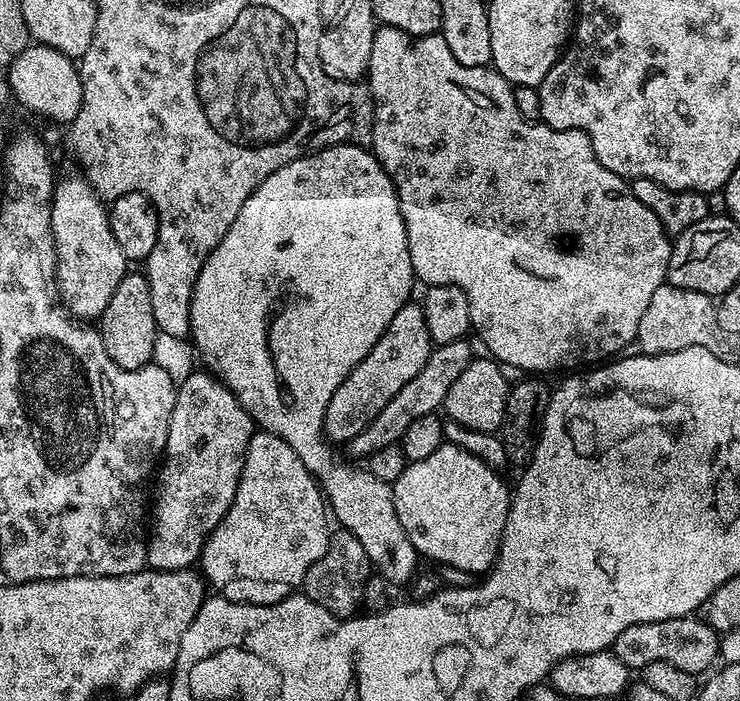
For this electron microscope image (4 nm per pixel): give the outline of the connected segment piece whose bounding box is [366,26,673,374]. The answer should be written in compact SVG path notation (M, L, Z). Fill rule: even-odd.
M377 27L374 46L370 50L366 83L374 101L370 150L391 178L400 199L413 277L419 283L421 280L424 286L449 284L458 286L458 290L466 294L470 302L472 328L490 353L491 359L501 365L509 364L519 368L524 374L548 374L544 372L556 372L559 368L572 370L577 366L596 366L623 353L627 349L624 347L635 341L638 322L642 322L642 313L650 303L654 290L658 290L658 286L667 281L673 241L656 215L643 202L638 202L638 198L634 198L631 183L625 177L606 170L602 162L598 162L588 135L577 128L562 130L551 128L543 122L527 120L522 110L518 110L513 85L506 78L502 78L488 66L462 66L462 62L458 62L458 58L450 54L450 46L446 46L444 37L440 34L411 36L397 28Z

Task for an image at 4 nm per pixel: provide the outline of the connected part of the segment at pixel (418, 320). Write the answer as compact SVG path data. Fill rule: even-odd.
M415 302L404 304L402 310L394 314L390 326L386 326L382 338L374 342L374 350L370 350L370 354L366 354L366 358L362 358L362 362L350 370L342 386L334 390L334 398L324 415L323 433L329 441L344 446L362 434L378 410L382 410L382 406L386 406L386 402L390 402L390 398L394 398L394 394L398 394L398 390L402 390L402 386L406 386L406 382L410 382L410 378L414 378L418 370L426 366L426 358L430 358L433 347L423 307Z

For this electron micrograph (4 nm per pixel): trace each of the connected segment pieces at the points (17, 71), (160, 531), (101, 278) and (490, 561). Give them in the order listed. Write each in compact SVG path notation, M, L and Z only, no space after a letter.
M29 43L28 48L22 50L22 54L18 54L6 70L6 79L15 103L17 100L26 111L45 116L61 126L71 124L82 106L82 82L77 61L45 44Z
M193 370L185 380L179 381L174 410L170 414L168 437L162 457L160 472L160 493L156 496L156 517L150 520L150 535L147 537L149 569L157 572L192 568L199 561L208 536L222 522L234 502L246 450L254 431L254 421L238 398L218 376L207 370Z
M61 175L57 179L52 195L50 230L56 243L56 289L60 292L60 303L75 319L81 322L95 321L106 310L114 290L118 290L118 282L122 282L122 278L128 275L130 261L126 254L122 254L122 246L118 246L114 230L110 230L105 201L101 200L83 175Z
M450 443L434 450L430 458L405 463L402 474L392 485L392 497L394 510L398 510L398 522L402 522L402 530L410 534L410 542L414 542L417 553L421 557L429 556L437 565L454 566L475 574L487 573L496 563L502 530L508 521L510 488L504 485L500 476L497 469L487 465L474 453Z

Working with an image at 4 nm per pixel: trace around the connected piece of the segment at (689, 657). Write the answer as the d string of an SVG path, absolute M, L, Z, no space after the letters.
M690 615L626 626L626 630L618 634L610 650L618 658L618 662L622 662L630 670L643 670L650 666L650 662L670 662L670 666L678 666L678 670L686 670L692 676L699 677L700 672L707 673L713 667L711 664L717 663L720 642L721 637L705 620Z

